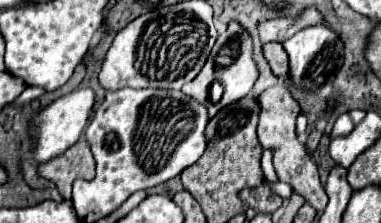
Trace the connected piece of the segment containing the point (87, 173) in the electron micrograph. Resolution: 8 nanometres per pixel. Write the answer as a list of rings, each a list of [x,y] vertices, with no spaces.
[[[80,139],[76,145],[72,145],[66,153],[60,157],[42,163],[38,167],[38,173],[50,181],[56,183],[56,189],[64,199],[70,197],[72,193],[72,183],[76,179],[92,179],[94,177],[94,161],[92,161],[90,147],[86,139]]]

